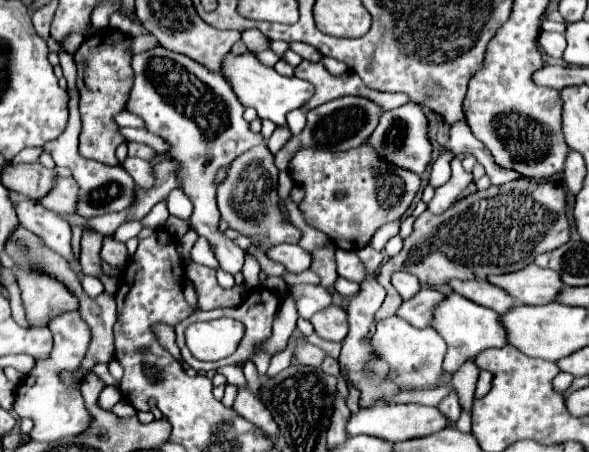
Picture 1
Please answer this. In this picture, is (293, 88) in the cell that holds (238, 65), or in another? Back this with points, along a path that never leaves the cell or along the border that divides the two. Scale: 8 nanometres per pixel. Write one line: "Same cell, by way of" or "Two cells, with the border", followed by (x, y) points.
Same cell, by way of (243, 70)

